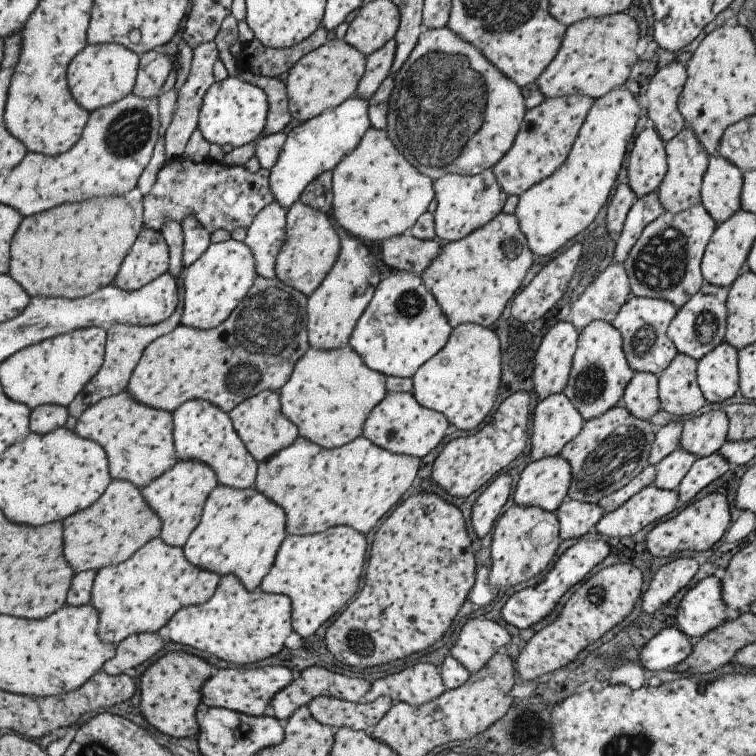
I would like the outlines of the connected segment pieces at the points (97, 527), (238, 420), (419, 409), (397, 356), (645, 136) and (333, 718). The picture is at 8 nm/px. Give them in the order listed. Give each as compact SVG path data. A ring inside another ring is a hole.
M112 479L102 496L88 508L63 520L64 556L75 574L118 566L153 538L161 536L162 520L130 481Z
M262 391L237 404L230 412L233 427L258 463L290 446L298 437L298 427L281 411L279 391Z
M387 393L384 400L377 404L367 416L363 435L375 445L399 455L424 458L432 452L446 436L448 419L441 412L423 407L413 393Z
M398 272L397 275L392 275L377 284L371 301L352 331L348 346L354 349L362 357L364 364L373 371L386 377L413 378L422 364L444 348L452 331L445 312L442 312L438 301L426 288L421 275Z
M650 123L633 145L628 158L628 184L639 199L660 186L667 173L667 156L665 142Z
M324 695L312 699L307 705L312 716L322 724L335 730L350 727L355 731L372 734L375 726L386 716L394 701L386 695L379 696L371 703L353 703Z

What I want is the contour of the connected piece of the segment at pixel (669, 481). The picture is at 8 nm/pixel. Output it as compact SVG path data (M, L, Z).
M682 448L674 450L656 465L657 471L653 484L667 491L676 491L696 459L696 456L687 450Z

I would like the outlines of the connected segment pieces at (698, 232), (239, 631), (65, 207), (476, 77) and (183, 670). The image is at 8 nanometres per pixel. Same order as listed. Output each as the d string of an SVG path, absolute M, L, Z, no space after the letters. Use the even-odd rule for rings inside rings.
M701 203L676 214L664 211L656 220L653 220L650 226L646 226L646 230L642 232L642 236L638 238L638 242L634 244L623 262L630 281L632 296L662 299L671 302L680 310L702 288L702 285L706 284L701 273L701 260L717 225L718 223Z
M227 574L221 576L210 600L176 611L167 626L172 641L243 666L270 658L284 648L284 640L293 632L291 610L289 596L265 593L260 587L246 590L237 576Z
M136 187L123 195L92 197L78 204L62 204L42 214L26 216L11 242L9 275L28 292L29 297L77 299L112 284L124 257L143 228L142 198L142 192Z
M448 26L439 29L423 28L417 45L395 76L388 108L385 131L390 140L418 172L433 181L447 174L472 176L492 168L514 144L528 109L521 88L500 72L482 51Z
M183 651L164 654L141 677L140 711L143 718L173 738L196 738L199 724L195 714L201 703L202 687L211 676L210 663L205 659Z

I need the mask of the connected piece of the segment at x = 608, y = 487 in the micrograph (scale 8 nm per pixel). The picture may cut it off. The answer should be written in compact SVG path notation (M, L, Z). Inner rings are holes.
M622 403L599 417L585 421L578 436L561 450L570 464L572 480L568 499L598 504L601 498L626 486L649 465L656 429L649 421L636 418Z

